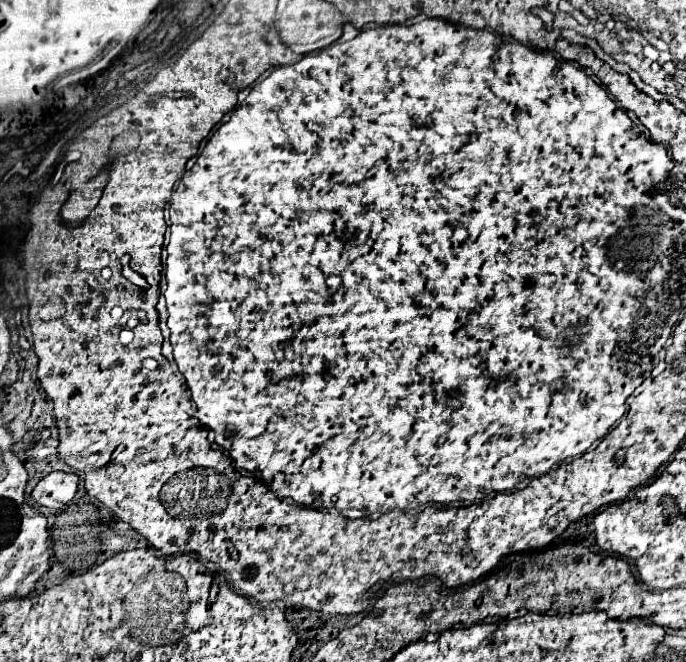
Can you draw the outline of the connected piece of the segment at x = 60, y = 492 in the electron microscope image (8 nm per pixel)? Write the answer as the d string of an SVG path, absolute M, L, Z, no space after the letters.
M50 472L46 478L42 478L36 488L32 490L32 498L42 506L50 510L64 508L78 490L78 474L66 474L66 472Z

